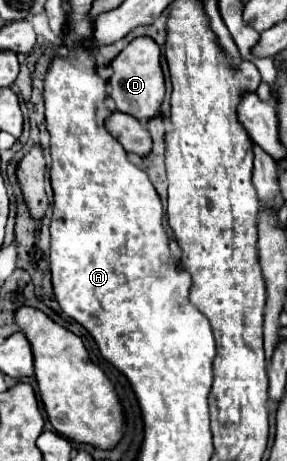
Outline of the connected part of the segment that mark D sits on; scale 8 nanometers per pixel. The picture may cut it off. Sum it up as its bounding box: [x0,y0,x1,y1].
[109,38,165,120]

